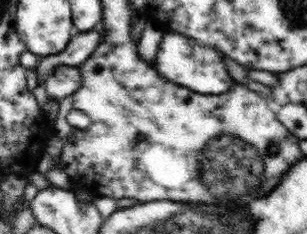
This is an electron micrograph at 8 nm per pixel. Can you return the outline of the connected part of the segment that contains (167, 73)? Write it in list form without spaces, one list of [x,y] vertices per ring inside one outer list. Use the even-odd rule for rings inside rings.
[[[167,32],[164,34],[154,63],[156,72],[162,78],[178,86],[189,88],[198,94],[225,93],[236,84],[229,75],[220,52],[180,33]]]

